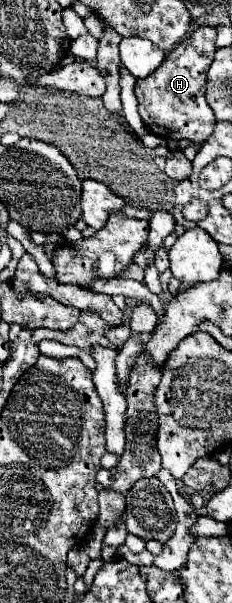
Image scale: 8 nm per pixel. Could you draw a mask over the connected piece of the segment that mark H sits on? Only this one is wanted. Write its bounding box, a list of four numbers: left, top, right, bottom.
[134,26,216,144]

